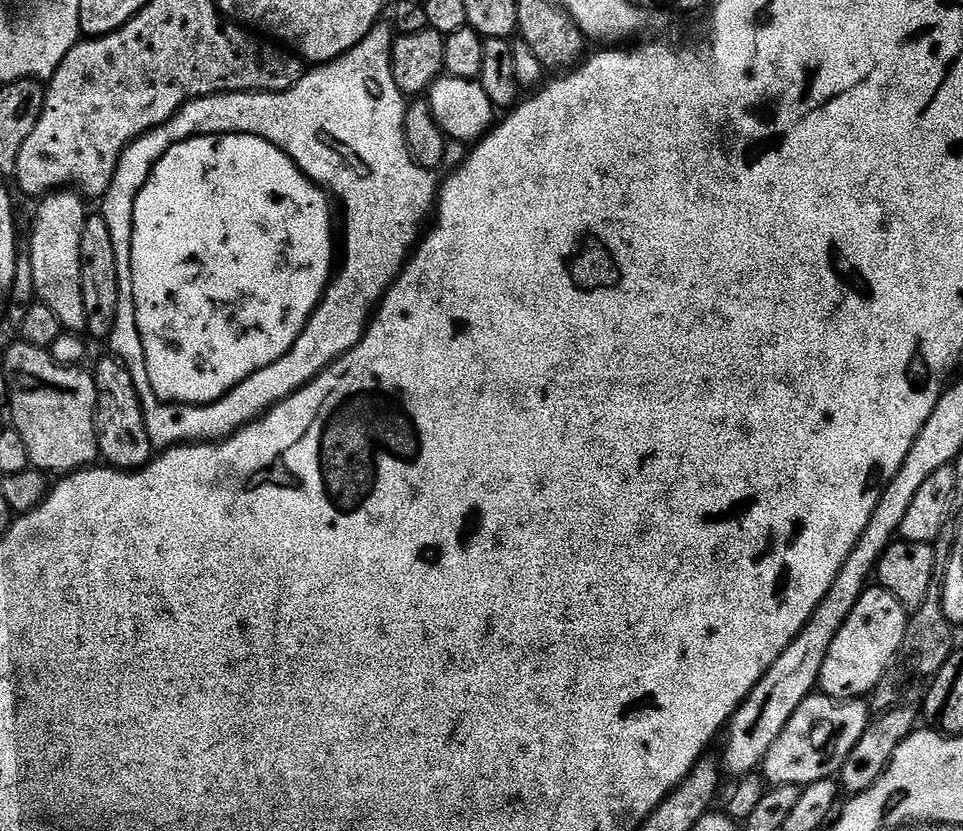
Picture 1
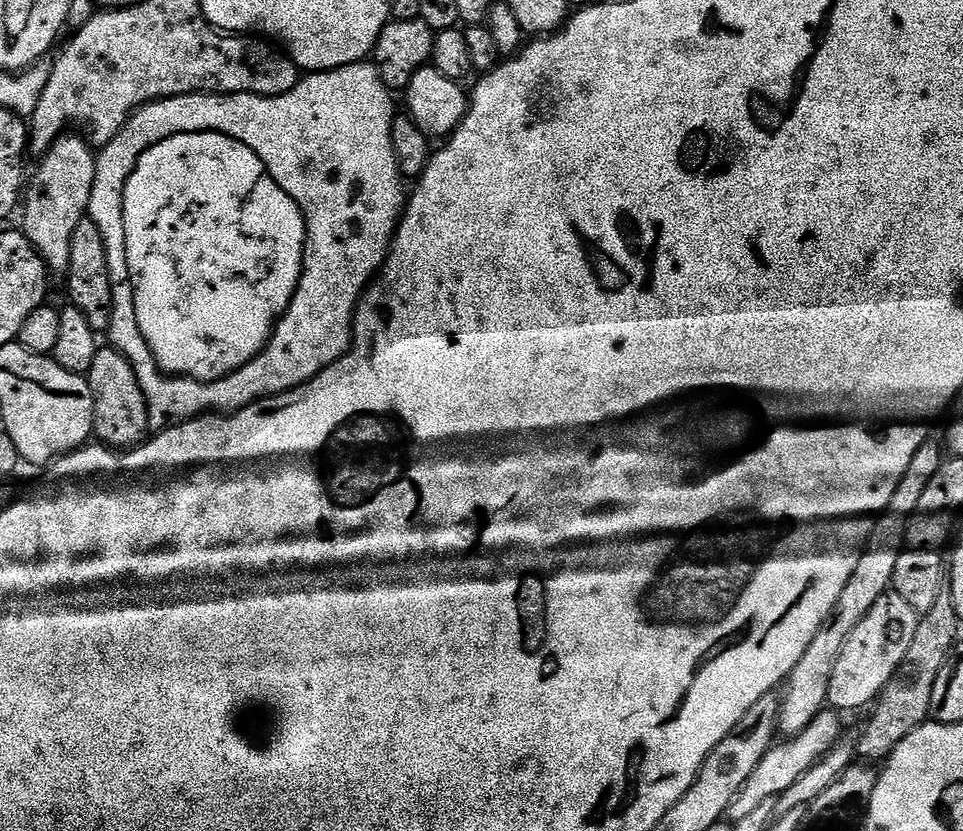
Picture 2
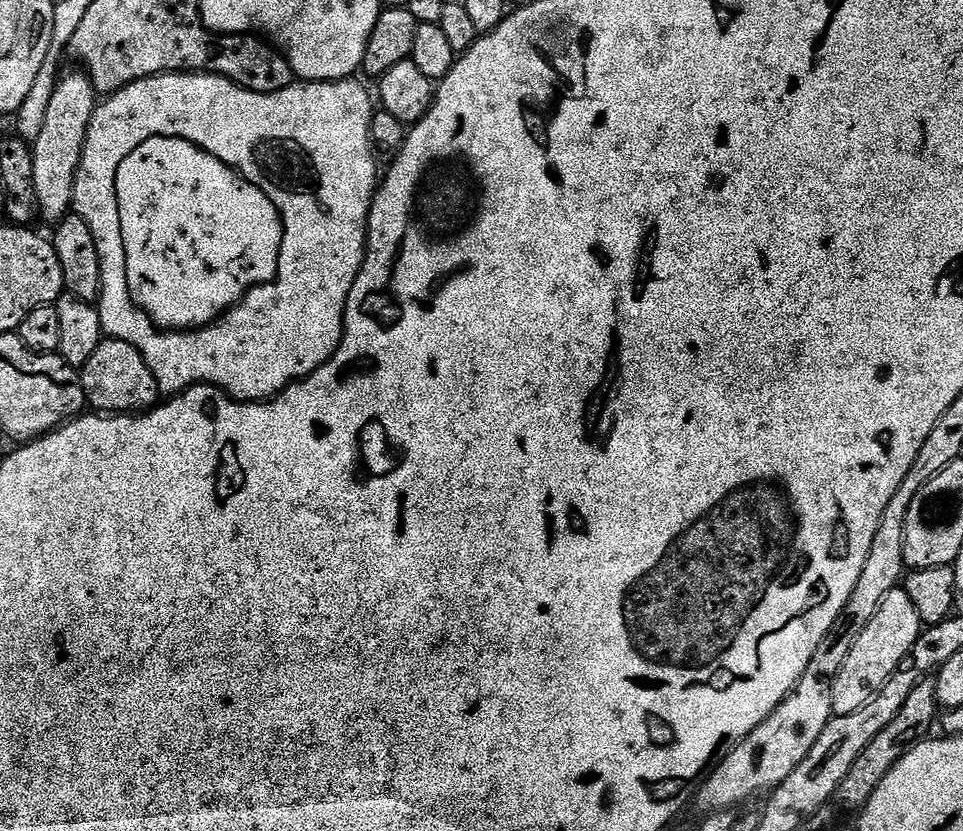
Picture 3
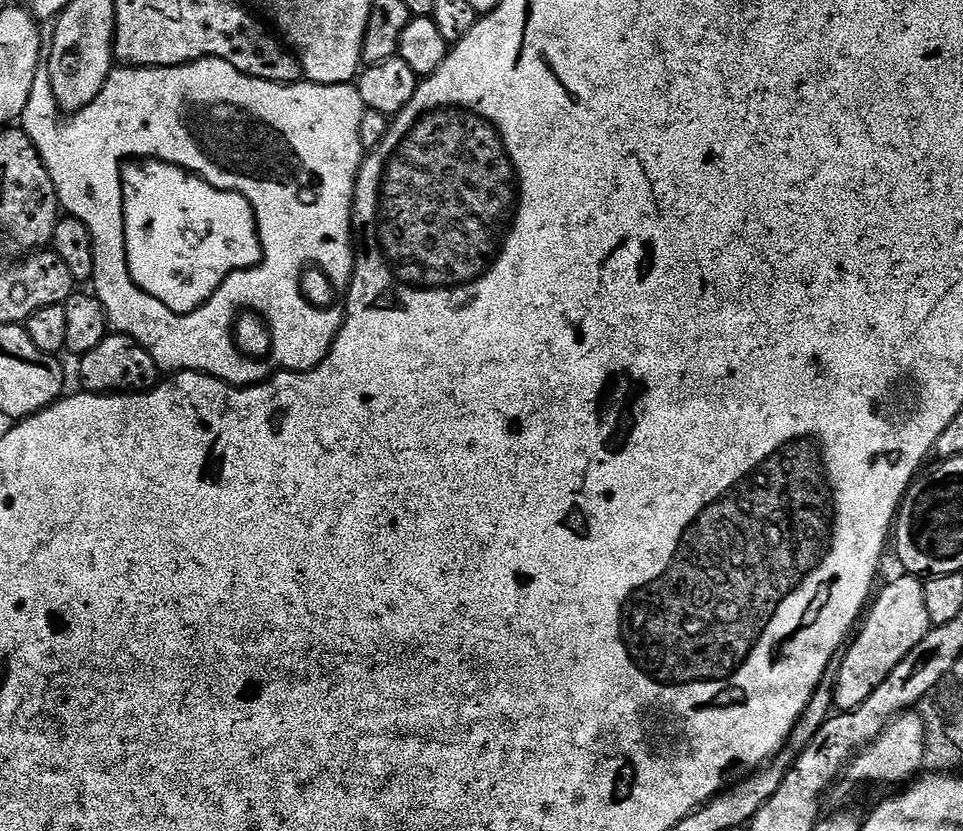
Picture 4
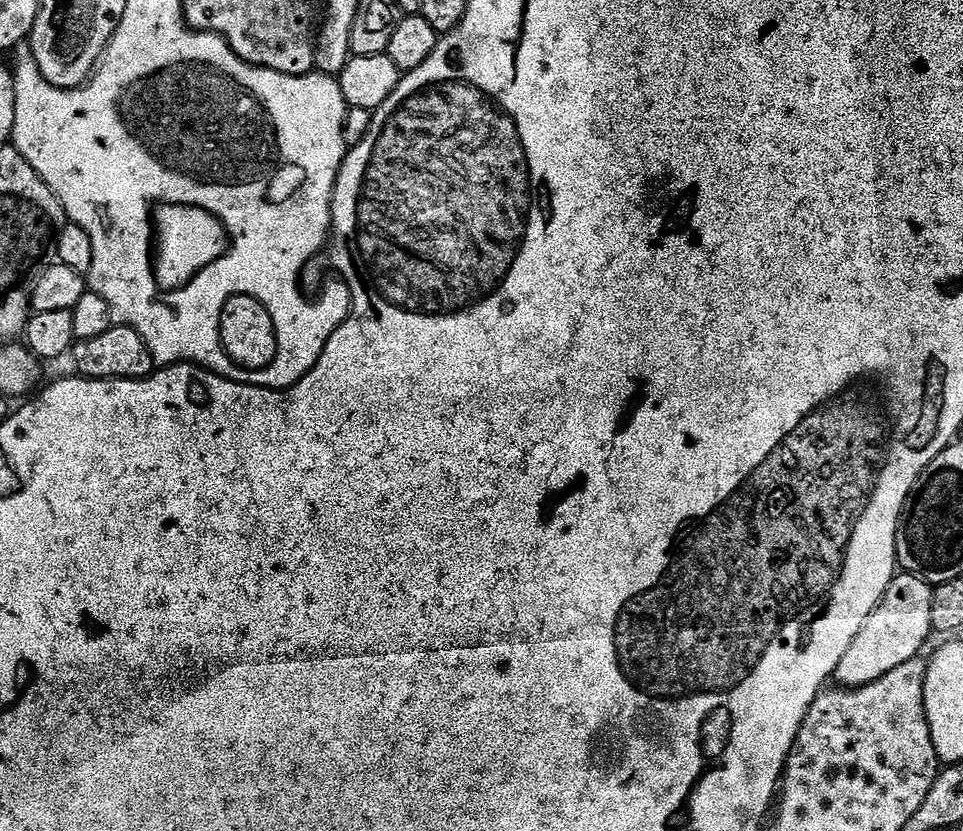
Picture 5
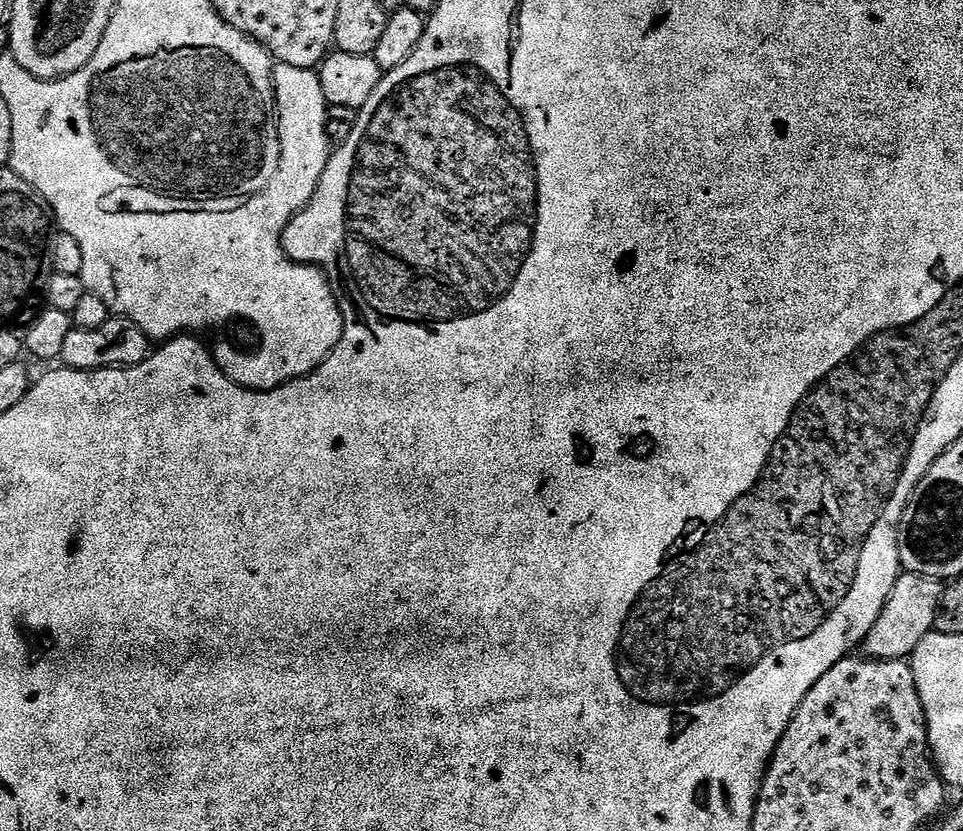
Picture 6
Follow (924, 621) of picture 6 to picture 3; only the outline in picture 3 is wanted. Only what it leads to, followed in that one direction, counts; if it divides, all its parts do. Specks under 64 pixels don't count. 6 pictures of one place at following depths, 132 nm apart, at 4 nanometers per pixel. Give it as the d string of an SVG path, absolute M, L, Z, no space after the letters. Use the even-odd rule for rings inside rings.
M902 586L890 590L890 594L882 598L878 606L878 614L870 618L870 626L866 626L858 642L854 642L854 650L850 650L850 658L846 658L842 670L832 683L833 716L849 716L871 702L882 690L884 683L895 672L901 671L902 665L911 657L912 647L921 631L918 610L914 610L914 602L910 602L910 594L906 594Z

